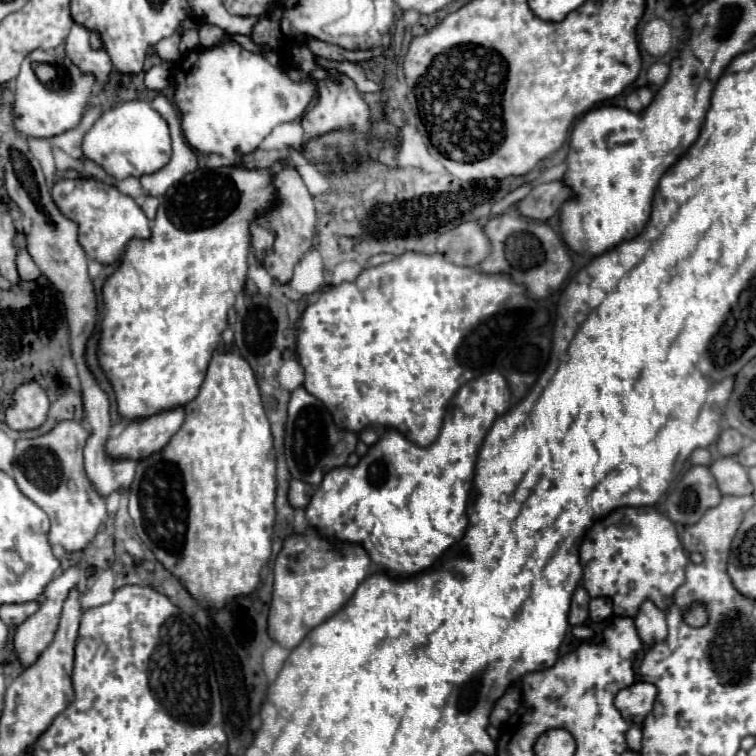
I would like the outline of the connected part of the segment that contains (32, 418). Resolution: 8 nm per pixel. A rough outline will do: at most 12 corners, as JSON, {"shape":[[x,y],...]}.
{"shape":[[37,382],[15,390],[7,408],[11,430],[39,428],[49,412],[49,398]]}

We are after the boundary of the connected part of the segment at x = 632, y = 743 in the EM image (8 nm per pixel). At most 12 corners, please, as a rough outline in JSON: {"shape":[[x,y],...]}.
{"shape":[[633,724],[627,732],[629,750],[641,750],[641,726]]}

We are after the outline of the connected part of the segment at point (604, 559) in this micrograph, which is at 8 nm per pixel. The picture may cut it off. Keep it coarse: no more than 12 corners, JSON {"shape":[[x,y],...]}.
{"shape":[[655,506],[599,520],[583,586],[635,618],[667,610],[689,564]]}

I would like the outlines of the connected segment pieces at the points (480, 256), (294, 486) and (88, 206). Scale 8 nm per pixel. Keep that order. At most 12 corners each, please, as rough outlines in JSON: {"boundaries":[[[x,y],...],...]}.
{"boundaries":[[[463,222],[439,236],[437,252],[461,266],[491,254],[479,222]],[[291,480],[289,502],[293,508],[309,504],[315,488],[303,480]],[[95,178],[59,180],[55,204],[91,260],[149,238],[141,206]]]}

